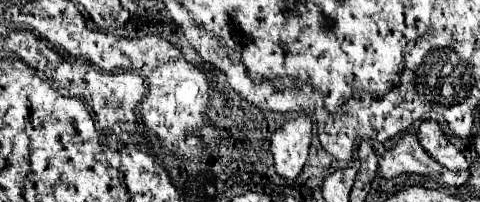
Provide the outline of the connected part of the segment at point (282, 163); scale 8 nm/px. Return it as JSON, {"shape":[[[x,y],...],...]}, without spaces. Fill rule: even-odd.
{"shape":[[[302,114],[296,120],[284,122],[270,140],[270,150],[274,156],[274,166],[280,176],[292,180],[300,174],[308,158],[308,148],[312,142],[312,120]]]}

